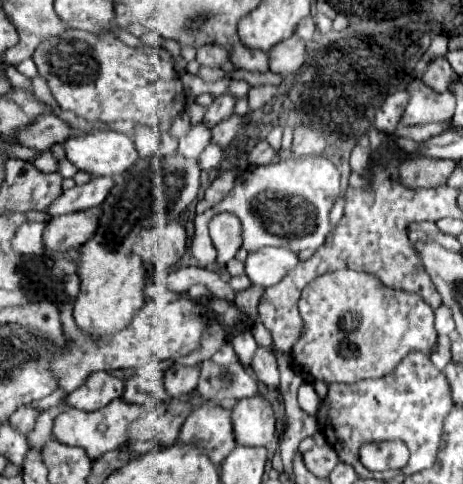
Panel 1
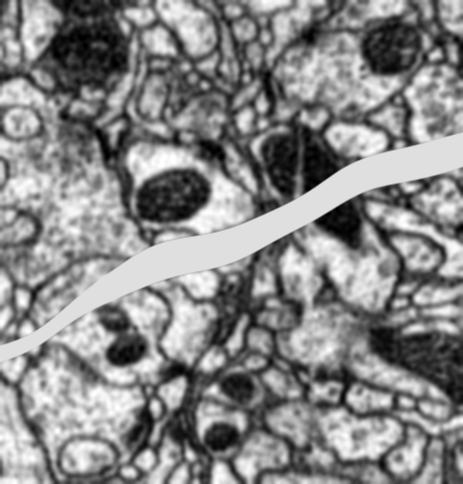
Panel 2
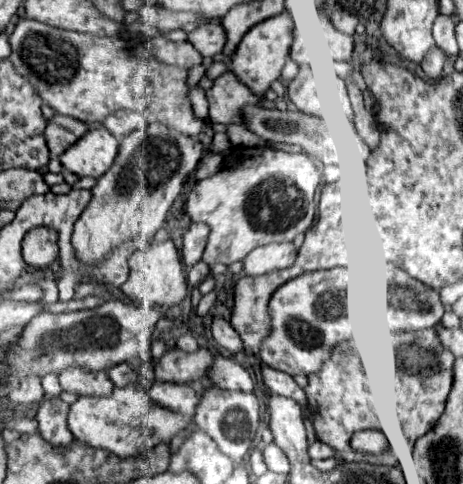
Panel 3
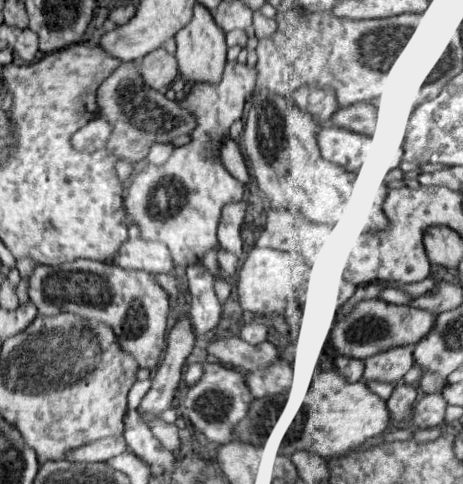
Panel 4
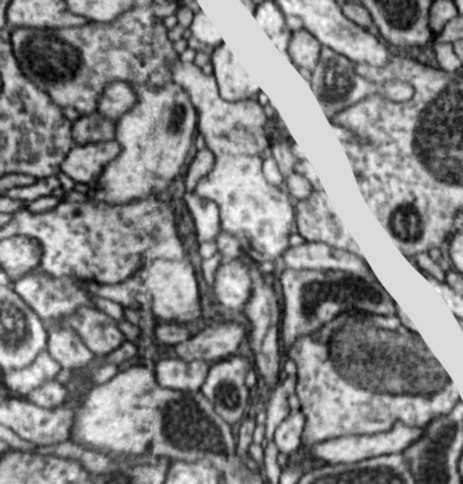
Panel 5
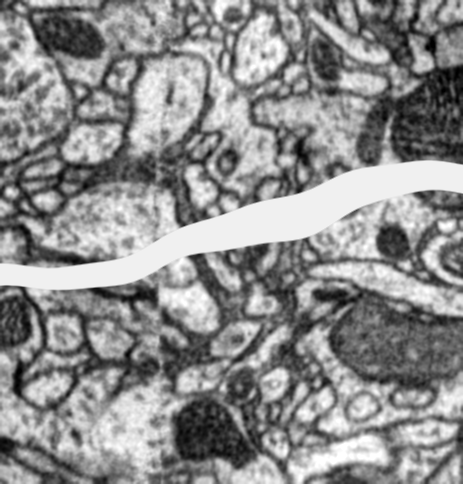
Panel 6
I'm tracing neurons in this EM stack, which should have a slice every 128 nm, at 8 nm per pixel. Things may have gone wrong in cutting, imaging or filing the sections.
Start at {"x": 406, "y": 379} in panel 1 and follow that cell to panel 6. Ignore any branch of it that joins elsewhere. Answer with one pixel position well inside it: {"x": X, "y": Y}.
{"x": 369, "y": 345}

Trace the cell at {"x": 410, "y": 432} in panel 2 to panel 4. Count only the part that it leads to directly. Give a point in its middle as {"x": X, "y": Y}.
{"x": 402, "y": 397}

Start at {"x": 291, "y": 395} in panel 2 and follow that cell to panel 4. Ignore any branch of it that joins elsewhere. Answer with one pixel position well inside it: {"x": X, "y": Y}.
{"x": 234, "y": 352}

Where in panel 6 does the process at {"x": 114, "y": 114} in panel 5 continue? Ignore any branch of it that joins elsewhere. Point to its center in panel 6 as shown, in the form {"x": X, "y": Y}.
{"x": 122, "y": 76}

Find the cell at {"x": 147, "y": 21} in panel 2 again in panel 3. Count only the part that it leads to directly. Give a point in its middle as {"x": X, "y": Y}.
{"x": 341, "y": 20}

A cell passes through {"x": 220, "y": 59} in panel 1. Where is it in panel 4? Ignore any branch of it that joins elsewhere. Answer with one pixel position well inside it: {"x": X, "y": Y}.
{"x": 235, "y": 16}

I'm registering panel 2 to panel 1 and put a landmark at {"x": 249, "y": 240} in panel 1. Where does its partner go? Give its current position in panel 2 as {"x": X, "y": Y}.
{"x": 206, "y": 225}

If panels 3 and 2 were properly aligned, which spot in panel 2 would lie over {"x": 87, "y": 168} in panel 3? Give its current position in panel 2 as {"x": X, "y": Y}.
{"x": 356, "y": 153}

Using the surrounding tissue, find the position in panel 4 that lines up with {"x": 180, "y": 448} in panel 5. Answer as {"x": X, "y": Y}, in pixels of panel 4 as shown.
{"x": 286, "y": 454}

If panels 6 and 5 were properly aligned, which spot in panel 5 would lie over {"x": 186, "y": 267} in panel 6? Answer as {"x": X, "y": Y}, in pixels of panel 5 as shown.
{"x": 174, "y": 258}

